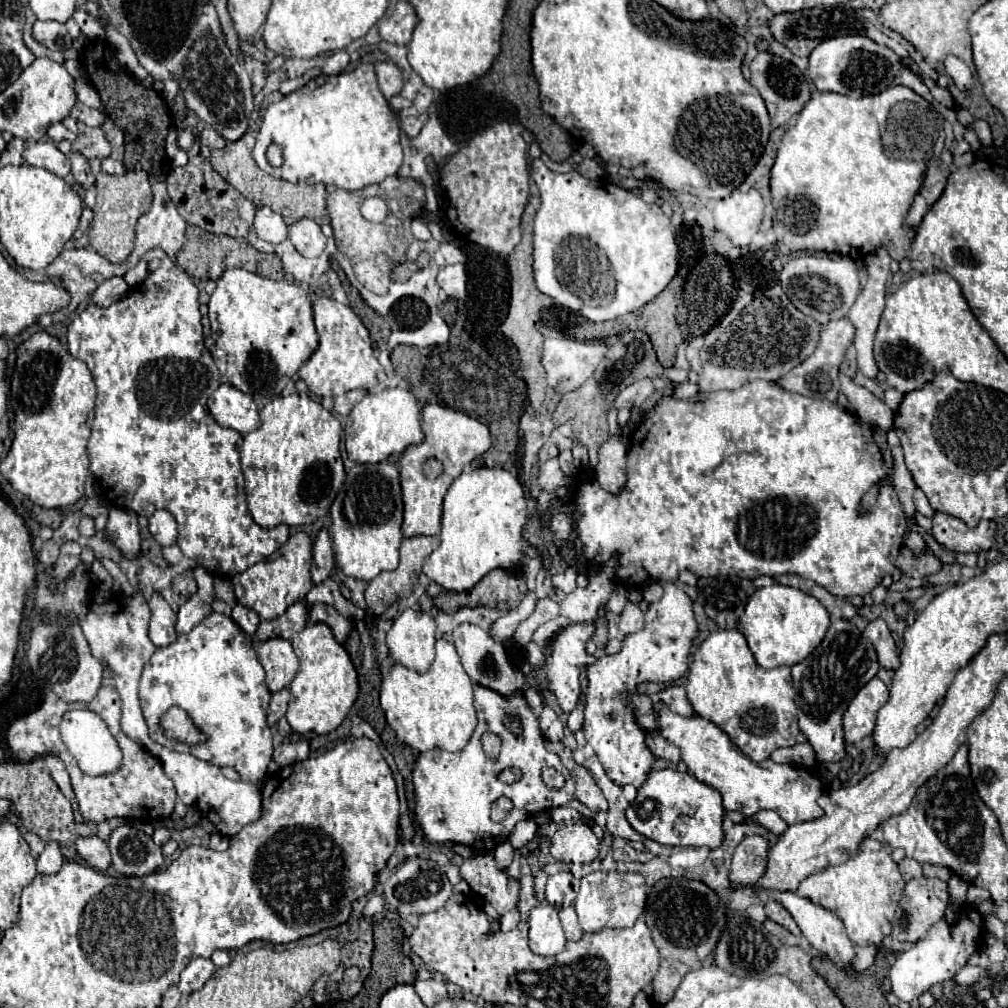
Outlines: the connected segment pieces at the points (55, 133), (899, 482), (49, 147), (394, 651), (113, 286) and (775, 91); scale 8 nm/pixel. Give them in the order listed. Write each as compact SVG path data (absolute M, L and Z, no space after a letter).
M54 123L54 125L50 125L46 133L48 133L48 137L50 137L54 143L60 143L62 139L68 139L68 141L74 141L74 139L76 139L76 135L74 135L72 131L68 131L62 123Z
M890 429L888 431L888 445L890 445L890 451L894 455L894 473L892 473L892 483L894 483L894 489L896 489L896 495L900 499L900 505L906 513L908 519L914 519L916 515L916 509L914 509L914 489L916 489L916 483L910 475L910 471L906 469L904 465L904 457L902 457L902 447L900 447L900 441L896 437L896 431Z
M38 141L24 151L24 159L34 165L52 171L58 177L66 177L70 173L70 161L52 141Z
M404 609L404 613L394 619L394 625L386 635L390 655L404 667L418 673L426 673L432 665L434 641L434 617L414 609Z
M112 277L106 279L104 283L98 285L98 289L94 291L94 303L100 307L110 307L112 303L116 303L118 299L124 299L128 295L130 287L124 281L124 277Z
M762 51L762 53L758 53L752 59L750 69L752 69L750 83L760 91L762 99L764 99L764 103L768 107L768 113L770 113L770 119L772 119L772 127L786 125L796 113L802 111L804 103L810 99L810 89L808 89L806 77L790 61L778 57L778 55L770 53L770 51Z

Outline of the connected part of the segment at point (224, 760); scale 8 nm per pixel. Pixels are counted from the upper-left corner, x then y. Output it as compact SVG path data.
M212 613L208 615L198 627L194 627L188 635L180 635L176 643L168 645L166 649L160 647L156 653L150 657L150 661L144 667L142 679L140 679L140 701L142 701L142 711L150 727L150 737L176 751L190 751L190 745L178 743L176 739L168 739L162 733L160 727L160 717L170 709L170 707L180 707L188 713L192 723L208 737L202 741L202 759L208 763L214 763L218 767L230 765L234 767L244 781L258 783L267 774L268 763L273 756L273 736L268 723L266 723L266 709L270 703L270 691L264 683L264 669L254 653L252 639L226 615Z

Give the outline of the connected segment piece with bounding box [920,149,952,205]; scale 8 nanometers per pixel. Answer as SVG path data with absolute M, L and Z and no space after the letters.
M944 149L938 159L930 161L926 179L924 179L924 187L920 191L920 195L926 199L928 205L934 205L938 197L942 195L946 187L946 179L950 177L950 167L952 167L952 153L948 149Z

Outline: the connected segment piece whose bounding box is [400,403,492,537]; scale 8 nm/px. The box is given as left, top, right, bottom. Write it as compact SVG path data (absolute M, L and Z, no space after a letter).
M430 403L424 407L422 431L424 431L424 441L420 445L410 445L400 457L400 481L402 481L402 499L404 499L404 523L402 523L404 537L440 533L442 499L448 487L460 475L466 463L486 453L492 445L490 431L484 423L480 423L478 419L462 411L454 411L438 403Z

